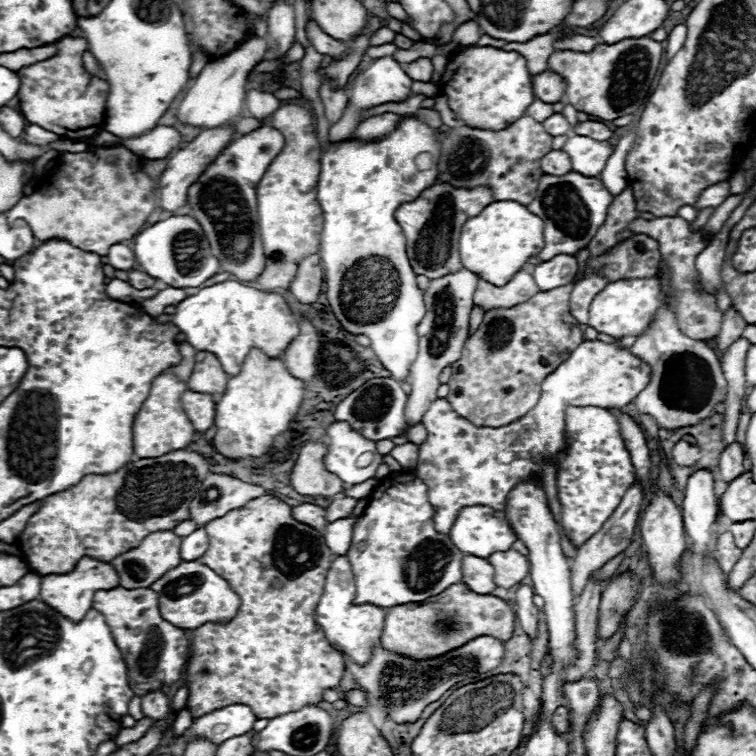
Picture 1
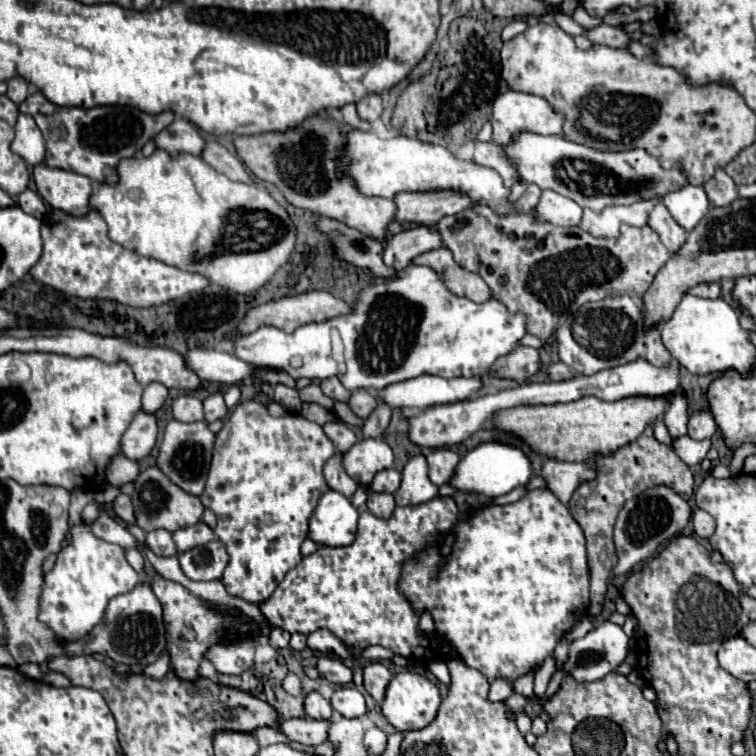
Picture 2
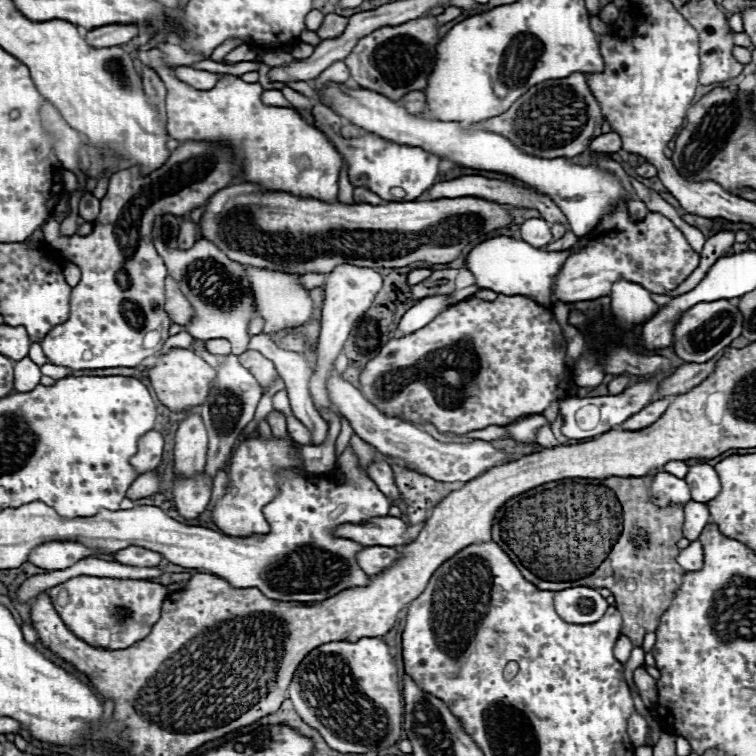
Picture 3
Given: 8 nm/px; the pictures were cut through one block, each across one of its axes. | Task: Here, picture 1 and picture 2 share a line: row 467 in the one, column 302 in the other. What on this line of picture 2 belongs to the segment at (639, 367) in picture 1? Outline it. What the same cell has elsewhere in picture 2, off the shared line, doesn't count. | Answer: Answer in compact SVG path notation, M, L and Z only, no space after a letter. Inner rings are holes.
M256 400L240 402L224 422L222 430L216 434L214 458L202 504L216 514L216 538L226 544L230 554L230 562L222 576L228 594L254 604L264 602L284 580L286 572L302 560L300 544L308 536L310 516L314 514L318 498L328 490L322 466L334 452L336 448L326 438L322 426L300 414L270 416L266 406Z

